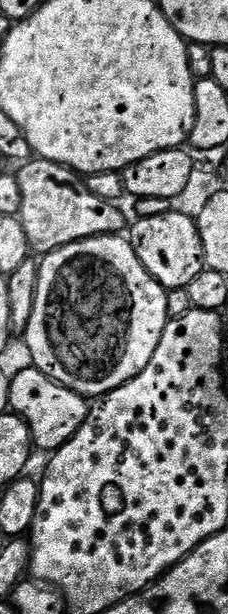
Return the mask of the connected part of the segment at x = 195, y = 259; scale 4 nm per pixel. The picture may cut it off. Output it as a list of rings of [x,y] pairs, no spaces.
[[[171,209],[160,217],[135,218],[128,231],[128,238],[136,257],[140,257],[140,265],[148,269],[148,273],[158,284],[167,289],[185,289],[205,268],[204,245],[200,241],[197,222],[186,215],[181,215],[178,209]]]

